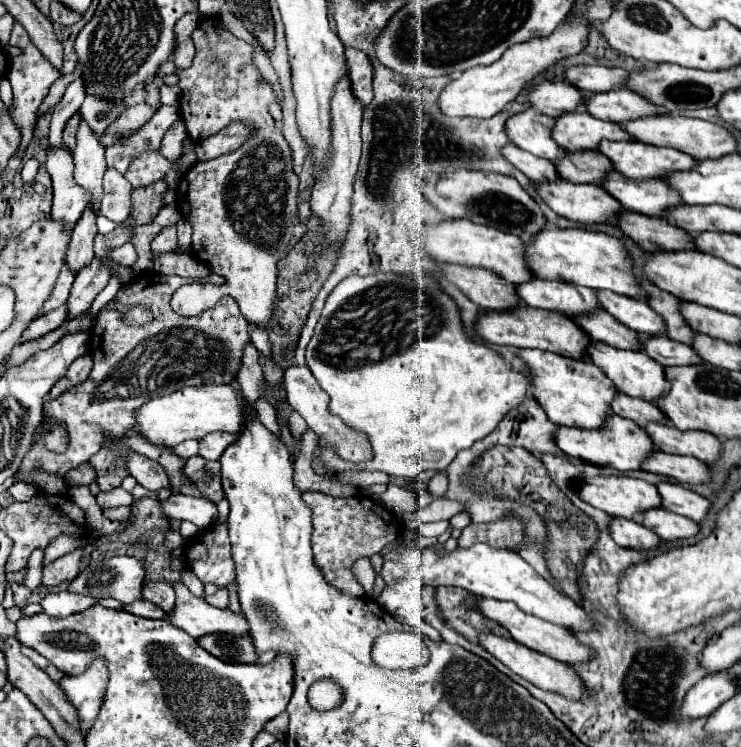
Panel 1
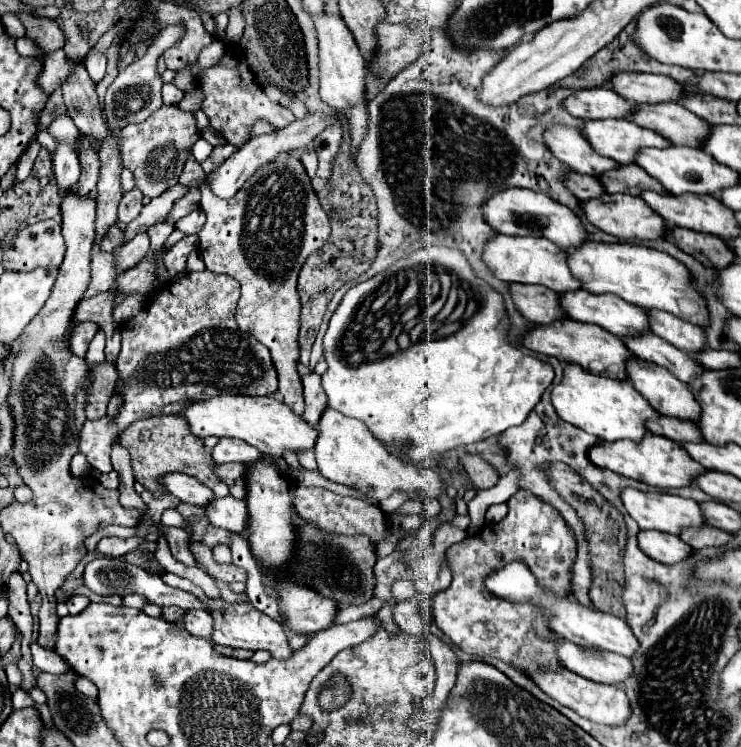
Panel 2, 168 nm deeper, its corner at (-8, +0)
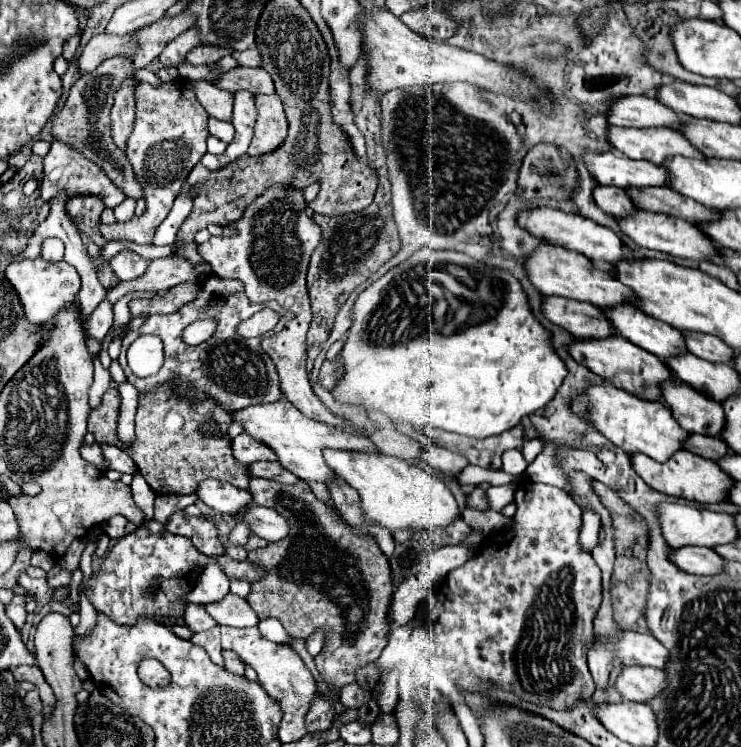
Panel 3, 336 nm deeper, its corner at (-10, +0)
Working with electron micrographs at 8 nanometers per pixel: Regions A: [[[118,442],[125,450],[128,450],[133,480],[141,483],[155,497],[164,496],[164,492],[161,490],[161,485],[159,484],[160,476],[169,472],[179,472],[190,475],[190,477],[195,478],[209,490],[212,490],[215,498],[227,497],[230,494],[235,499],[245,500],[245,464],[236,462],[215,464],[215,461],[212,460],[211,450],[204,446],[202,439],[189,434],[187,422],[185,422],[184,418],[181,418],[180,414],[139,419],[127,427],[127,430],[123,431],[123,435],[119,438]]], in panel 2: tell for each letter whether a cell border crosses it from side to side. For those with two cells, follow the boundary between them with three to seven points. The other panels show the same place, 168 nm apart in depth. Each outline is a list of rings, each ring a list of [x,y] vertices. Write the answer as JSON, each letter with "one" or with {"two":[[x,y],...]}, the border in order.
{"A":{"two":[[215,464],[212,472],[227,487],[229,493]]}}

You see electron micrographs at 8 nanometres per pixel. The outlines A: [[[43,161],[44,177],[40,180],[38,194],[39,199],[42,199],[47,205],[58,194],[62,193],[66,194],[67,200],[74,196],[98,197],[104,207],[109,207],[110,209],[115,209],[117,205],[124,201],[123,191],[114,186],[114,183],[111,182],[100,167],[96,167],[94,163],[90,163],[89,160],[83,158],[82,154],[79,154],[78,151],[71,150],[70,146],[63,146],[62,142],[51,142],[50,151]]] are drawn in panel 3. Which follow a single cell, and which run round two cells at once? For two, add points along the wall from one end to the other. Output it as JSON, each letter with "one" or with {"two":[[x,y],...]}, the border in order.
{"A":"one"}

